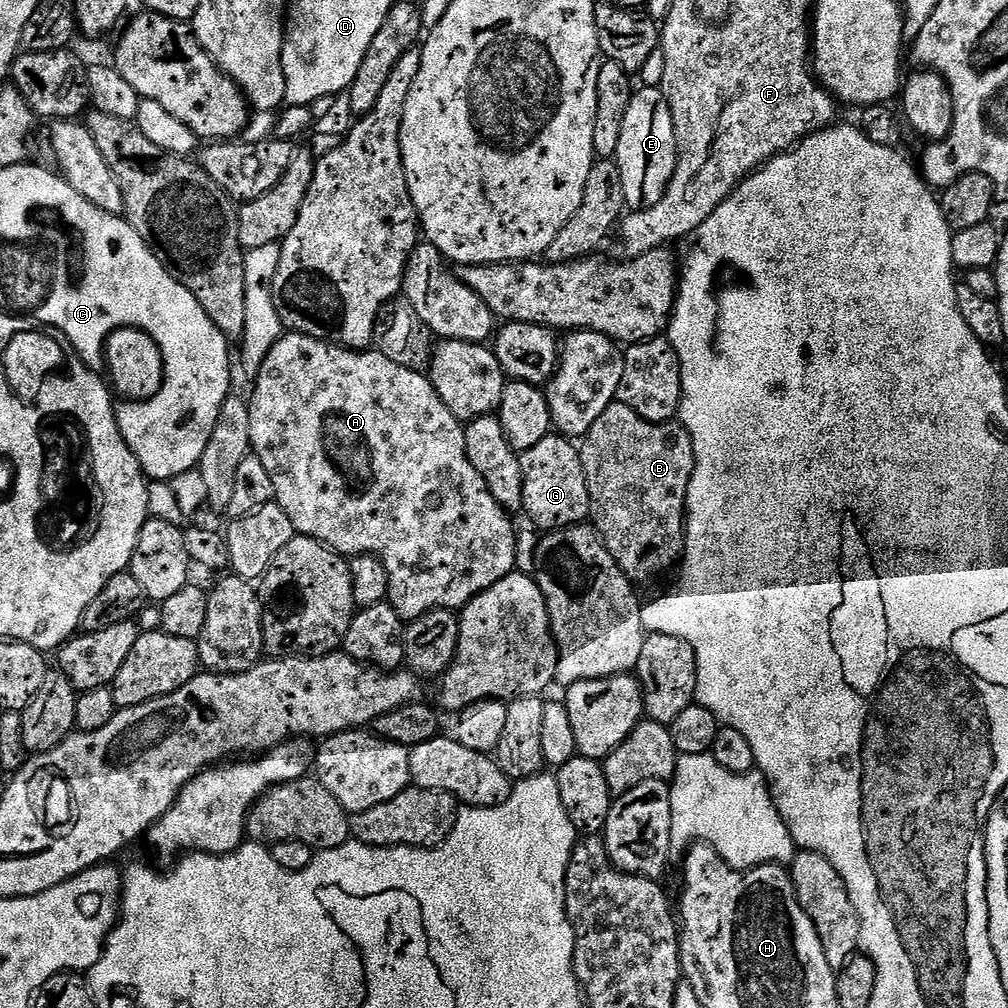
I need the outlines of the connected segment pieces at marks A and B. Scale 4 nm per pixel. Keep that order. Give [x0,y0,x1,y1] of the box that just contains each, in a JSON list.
[[248,332,517,622],[579,402,696,580]]

